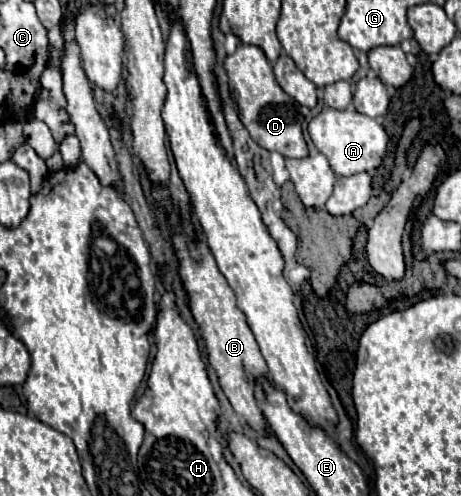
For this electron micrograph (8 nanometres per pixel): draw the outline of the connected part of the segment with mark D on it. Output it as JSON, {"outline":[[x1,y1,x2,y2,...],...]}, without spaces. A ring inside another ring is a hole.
{"outline":[[239,44,235,54,225,58,225,70,229,76,229,86,233,92,233,98,239,104,241,110,241,122,249,130,251,138,265,150,275,150,283,154,285,158,305,158,307,144,301,130,299,120,299,106,295,98,283,92,283,88,277,84,273,76,273,68,269,60,265,58,265,52,259,46]]}

